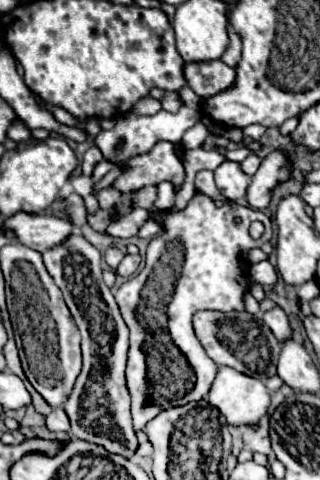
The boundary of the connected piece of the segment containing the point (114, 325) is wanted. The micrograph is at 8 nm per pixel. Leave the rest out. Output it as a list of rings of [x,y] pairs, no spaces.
[[[70,234],[66,242],[50,248],[44,252],[44,264],[58,284],[58,288],[64,294],[64,300],[80,328],[82,334],[82,358],[84,366],[82,372],[74,384],[74,390],[70,398],[66,400],[64,408],[70,418],[70,432],[68,438],[78,438],[78,440],[90,440],[100,446],[104,446],[112,454],[122,454],[122,456],[132,456],[136,450],[136,434],[132,428],[132,418],[130,418],[130,394],[126,390],[126,380],[124,380],[124,368],[126,368],[126,352],[128,352],[128,328],[124,320],[120,318],[116,300],[110,292],[110,288],[102,280],[102,268],[100,268],[100,252],[94,248],[82,234]]]

